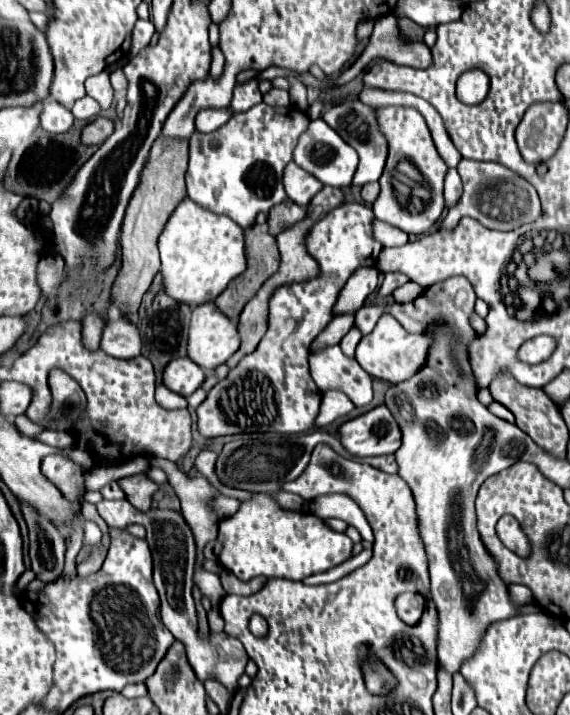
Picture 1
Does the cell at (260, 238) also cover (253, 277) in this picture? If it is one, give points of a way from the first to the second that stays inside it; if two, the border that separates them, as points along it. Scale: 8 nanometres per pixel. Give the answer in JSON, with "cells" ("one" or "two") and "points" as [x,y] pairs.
{"cells":"one","points":[[258,257]]}

